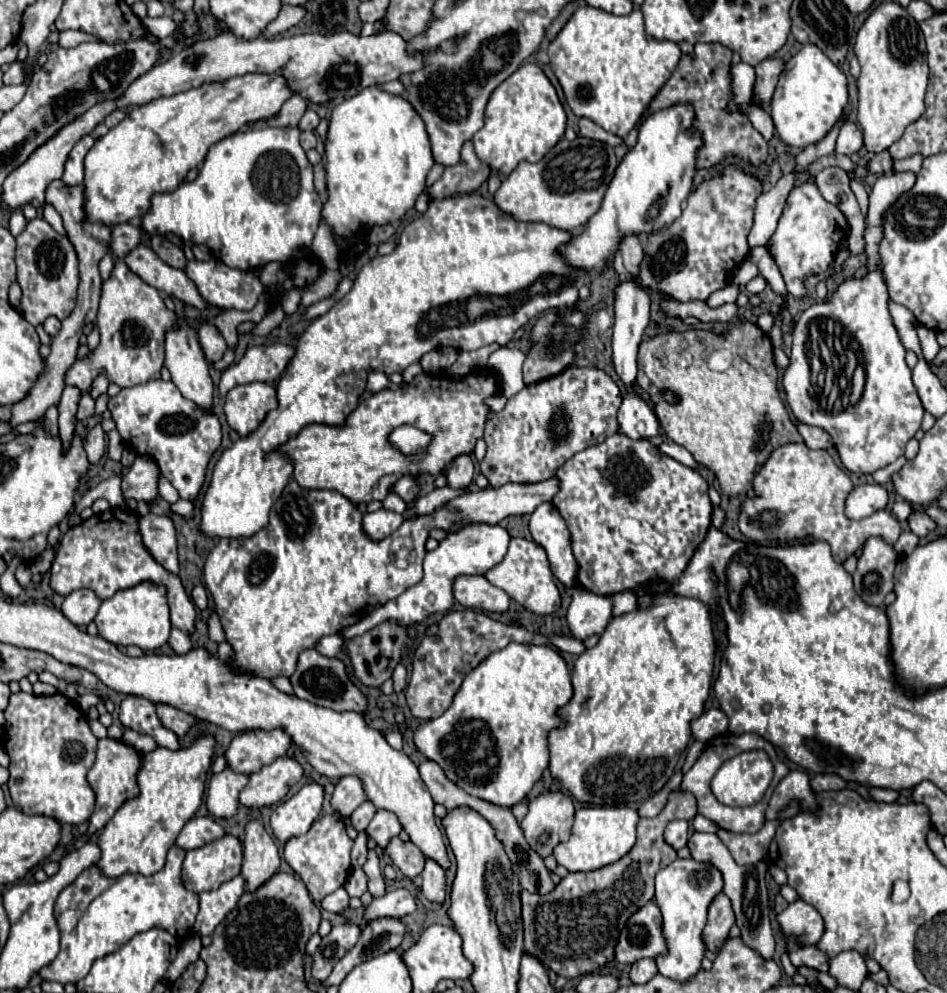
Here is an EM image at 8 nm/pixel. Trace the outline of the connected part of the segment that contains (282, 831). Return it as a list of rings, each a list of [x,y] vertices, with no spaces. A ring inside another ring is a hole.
[[[307,783],[285,803],[279,803],[271,813],[271,827],[277,841],[285,843],[291,837],[305,835],[323,807],[323,787],[319,783]]]

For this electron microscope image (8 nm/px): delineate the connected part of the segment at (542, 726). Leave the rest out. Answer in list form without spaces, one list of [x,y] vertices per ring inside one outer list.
[[[509,643],[505,649],[501,649],[501,651],[493,653],[493,655],[489,655],[485,661],[481,661],[481,663],[465,677],[465,681],[463,681],[461,689],[457,691],[457,695],[455,695],[451,707],[449,707],[439,719],[431,719],[431,721],[421,723],[421,725],[417,727],[417,731],[415,731],[413,741],[415,741],[419,753],[421,753],[425,759],[431,759],[431,761],[435,761],[437,765],[441,765],[441,769],[443,769],[443,773],[449,777],[449,781],[453,781],[457,787],[465,789],[469,795],[479,797],[479,799],[485,799],[485,801],[495,803],[495,805],[499,805],[499,807],[513,807],[513,805],[521,803],[521,801],[529,795],[529,791],[533,789],[533,785],[541,779],[543,771],[549,767],[549,733],[551,733],[553,729],[565,727],[565,719],[559,715],[559,709],[565,707],[565,705],[571,701],[571,697],[573,697],[571,675],[569,675],[569,669],[567,669],[563,657],[561,657],[555,649],[551,649],[551,647],[547,647],[547,645],[537,647],[537,645]]]

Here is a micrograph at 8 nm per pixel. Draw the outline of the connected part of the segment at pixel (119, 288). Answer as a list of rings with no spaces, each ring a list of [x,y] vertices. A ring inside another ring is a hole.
[[[115,261],[111,277],[103,281],[97,325],[101,331],[99,345],[69,367],[65,385],[77,387],[81,395],[87,395],[101,373],[121,389],[141,385],[153,377],[161,379],[161,369],[165,367],[165,333],[177,329],[177,315],[165,307],[159,291],[129,271],[123,261]]]

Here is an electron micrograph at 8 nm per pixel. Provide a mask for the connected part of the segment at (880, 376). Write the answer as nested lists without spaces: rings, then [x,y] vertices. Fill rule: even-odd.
[[[891,173],[881,175],[869,193],[869,211],[865,217],[865,275],[847,277],[837,291],[823,303],[811,305],[795,323],[793,329],[793,351],[789,367],[783,373],[783,389],[787,393],[787,403],[799,423],[815,425],[825,429],[839,451],[843,465],[853,473],[875,473],[877,469],[893,463],[905,453],[905,443],[919,431],[923,419],[923,405],[911,381],[911,369],[905,363],[905,347],[893,325],[889,313],[889,289],[885,285],[885,273],[881,265],[881,221],[885,219],[885,209],[915,185],[913,173]],[[815,317],[843,317],[843,325],[855,335],[865,357],[867,383],[861,399],[845,411],[833,413],[821,407],[811,385],[811,365],[805,353],[805,343],[809,339],[809,325]]]

